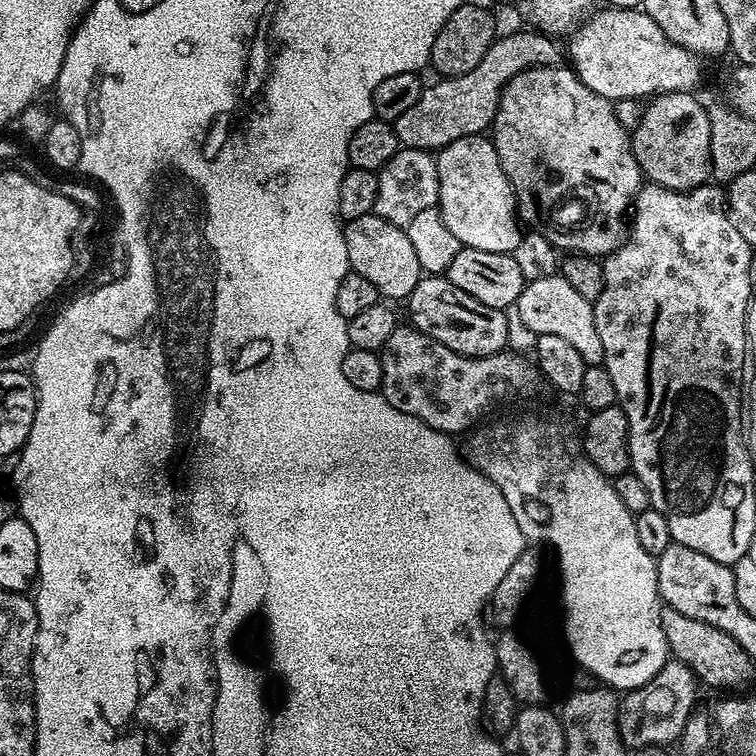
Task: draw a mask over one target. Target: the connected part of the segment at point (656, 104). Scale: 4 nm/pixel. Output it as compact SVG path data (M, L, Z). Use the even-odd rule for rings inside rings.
M661 92L647 101L646 107L639 113L632 137L632 153L640 163L640 171L651 183L669 188L675 192L686 192L690 188L699 188L712 176L710 154L710 118L709 109L700 105L700 100L692 92Z

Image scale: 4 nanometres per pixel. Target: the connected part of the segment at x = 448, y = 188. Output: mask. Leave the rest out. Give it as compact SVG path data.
M487 135L463 136L450 142L445 148L439 149L436 156L438 170L438 186L440 199L438 207L440 216L446 222L446 230L458 238L458 242L465 248L477 248L487 252L508 252L517 239L516 220L518 221L518 205L516 193L512 191L512 183L500 165L498 150Z

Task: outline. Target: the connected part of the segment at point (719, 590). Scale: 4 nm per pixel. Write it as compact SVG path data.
M679 546L665 547L655 564L655 595L661 601L664 599L678 615L684 616L680 618L725 634L747 630L750 618L738 602L736 573L731 567L717 565L695 552L685 552Z

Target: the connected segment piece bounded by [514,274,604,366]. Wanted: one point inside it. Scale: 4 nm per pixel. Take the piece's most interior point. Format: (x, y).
(549, 306)

